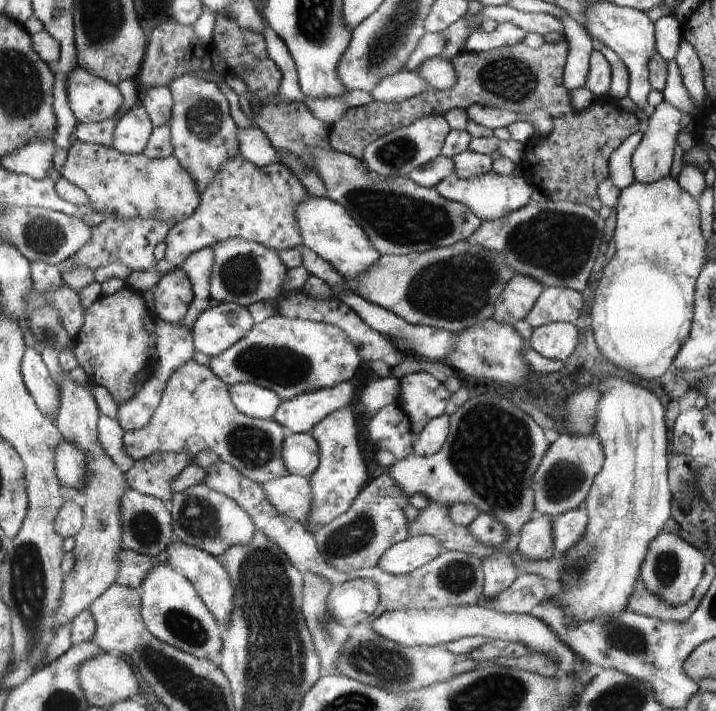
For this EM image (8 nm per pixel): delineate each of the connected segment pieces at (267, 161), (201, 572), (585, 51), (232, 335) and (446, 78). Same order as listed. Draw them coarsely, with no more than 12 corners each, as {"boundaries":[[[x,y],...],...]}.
{"boundaries":[[[239,129],[241,153],[259,168],[278,161],[265,132]],[[177,539],[166,556],[192,581],[221,628],[236,588],[223,562]],[[567,13],[562,19],[568,56],[567,90],[585,88],[589,55],[587,32]],[[218,303],[199,316],[195,348],[214,359],[256,326],[248,308]],[[442,54],[416,70],[429,86],[451,90],[459,82],[453,63]]]}

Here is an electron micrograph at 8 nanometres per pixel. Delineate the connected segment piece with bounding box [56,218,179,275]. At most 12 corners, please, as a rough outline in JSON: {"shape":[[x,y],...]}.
{"shape":[[107,218],[75,266],[121,262],[132,272],[157,266],[154,249],[179,222]]}

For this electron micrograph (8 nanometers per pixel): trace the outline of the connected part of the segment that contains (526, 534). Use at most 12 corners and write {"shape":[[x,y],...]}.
{"shape":[[531,519],[519,552],[529,560],[555,554],[552,519]]}

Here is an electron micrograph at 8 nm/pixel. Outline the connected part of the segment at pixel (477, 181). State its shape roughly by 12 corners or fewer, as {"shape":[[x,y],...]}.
{"shape":[[491,171],[470,179],[453,173],[436,189],[472,208],[484,222],[531,202],[524,176]]}

